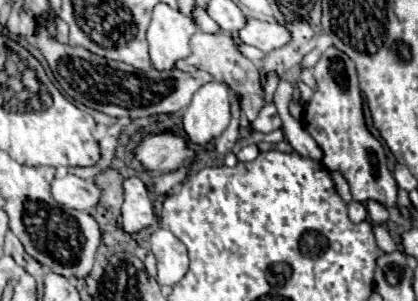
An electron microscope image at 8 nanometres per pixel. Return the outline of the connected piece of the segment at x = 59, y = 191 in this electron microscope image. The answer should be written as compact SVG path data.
M74 174L54 178L52 196L58 204L74 210L90 210L100 202L98 186L92 180L82 180Z

